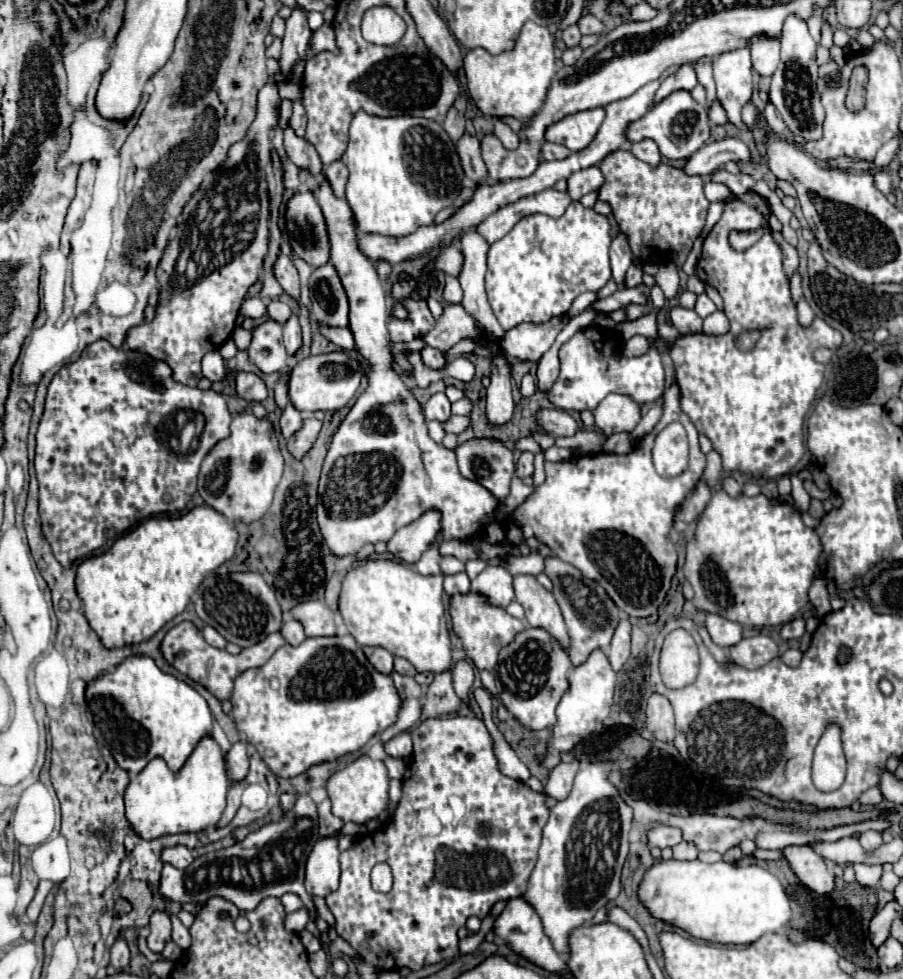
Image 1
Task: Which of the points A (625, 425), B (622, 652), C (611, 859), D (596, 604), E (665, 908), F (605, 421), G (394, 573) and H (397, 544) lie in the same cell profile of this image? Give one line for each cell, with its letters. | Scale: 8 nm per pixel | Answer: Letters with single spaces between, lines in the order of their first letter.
A F
B
C
D
E
G
H

